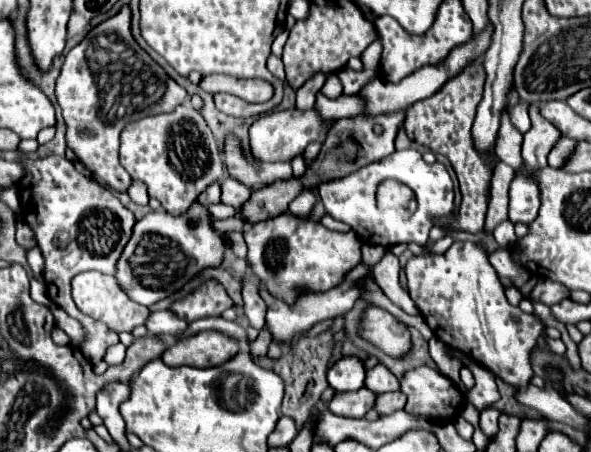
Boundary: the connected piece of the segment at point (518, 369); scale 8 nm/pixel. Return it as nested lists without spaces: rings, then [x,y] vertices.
[[[454,242],[444,254],[414,256],[404,266],[404,274],[408,280],[410,298],[416,302],[434,336],[438,336],[452,350],[460,350],[462,354],[474,358],[478,364],[500,376],[510,386],[526,386],[530,382],[530,352],[536,346],[536,340],[542,336],[546,324],[538,314],[526,314],[520,308],[508,304],[500,278],[488,262],[486,252],[480,244]]]

